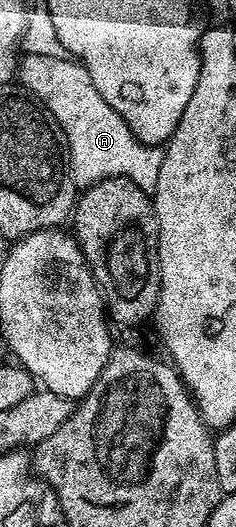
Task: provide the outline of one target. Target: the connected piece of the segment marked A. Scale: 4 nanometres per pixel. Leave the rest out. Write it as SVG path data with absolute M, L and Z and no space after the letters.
M25 54L21 55L16 66L17 81L32 91L48 107L56 124L60 124L67 142L67 161L74 185L85 188L104 179L126 178L152 194L160 176L163 149L144 145L135 137L128 124L124 124L124 116L120 116L120 112L116 112L100 92L96 92L96 84L92 84L92 76L88 76L81 62L69 57Z

